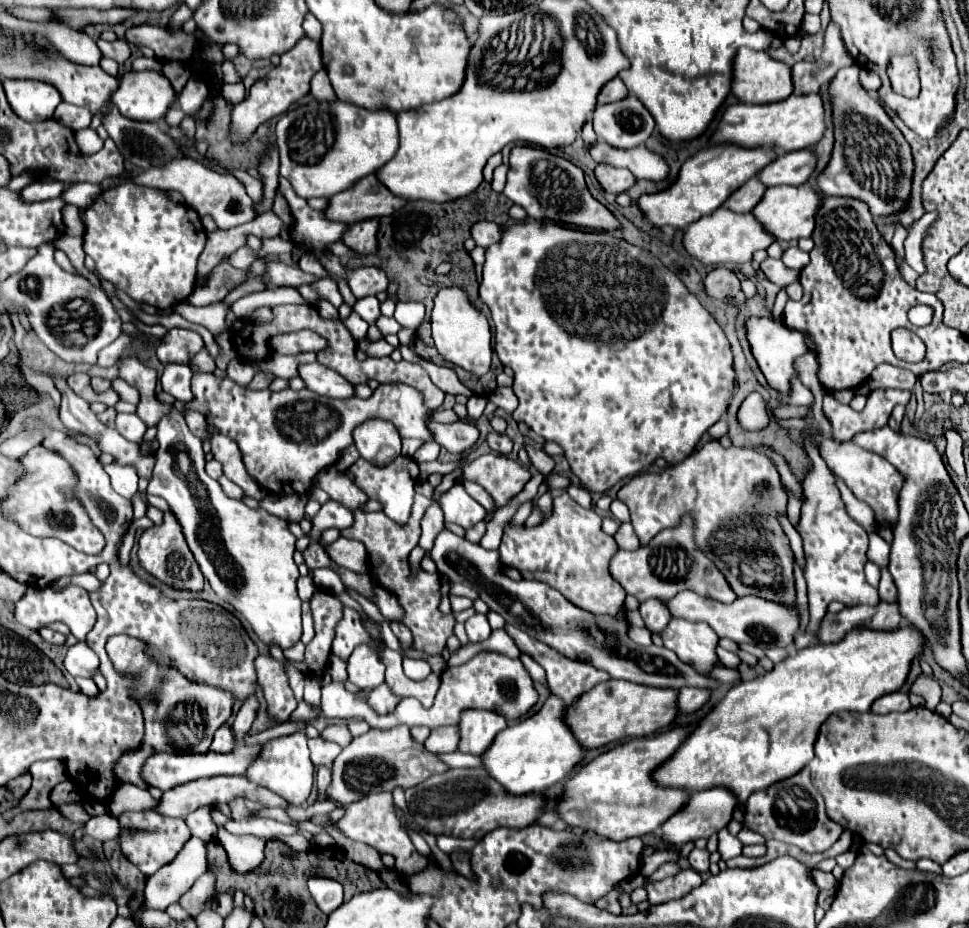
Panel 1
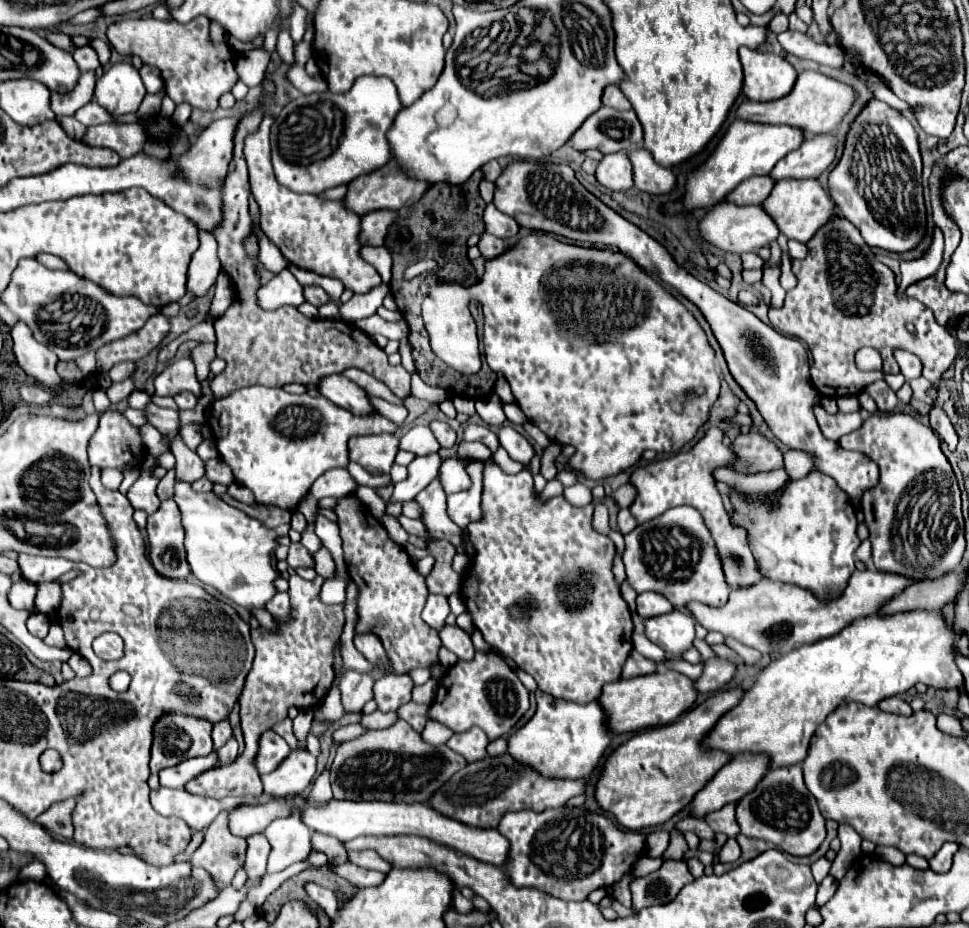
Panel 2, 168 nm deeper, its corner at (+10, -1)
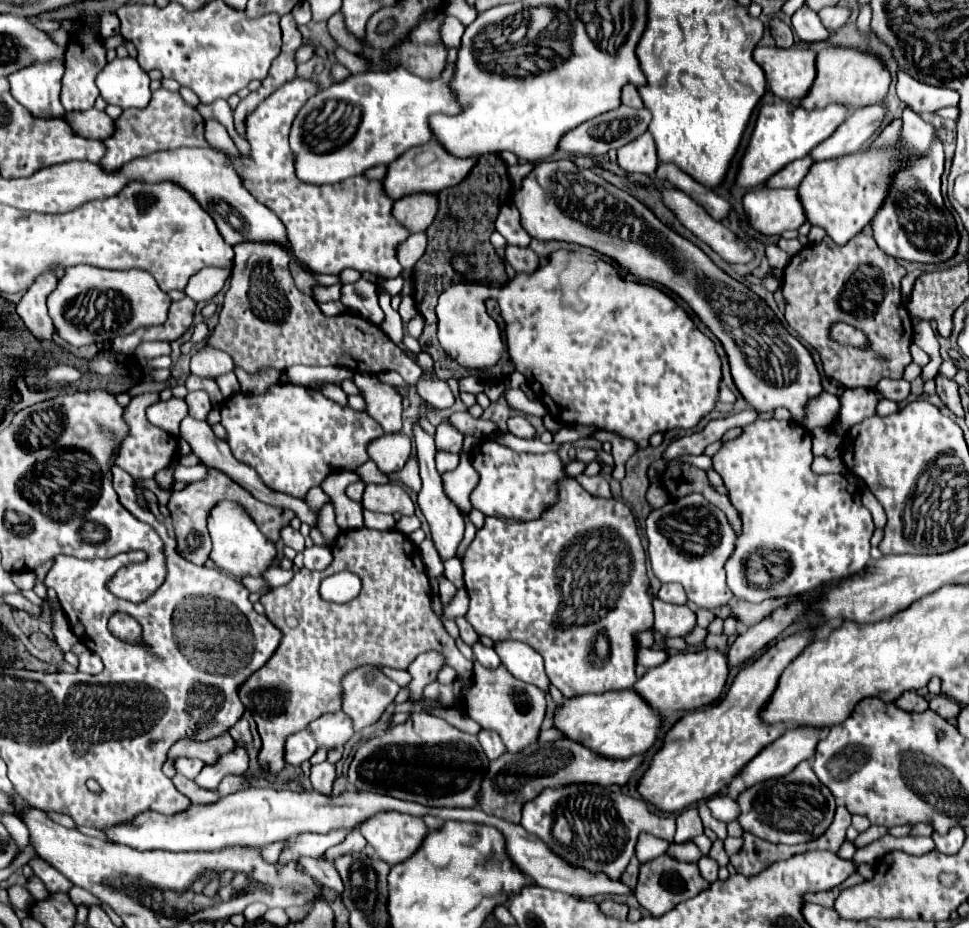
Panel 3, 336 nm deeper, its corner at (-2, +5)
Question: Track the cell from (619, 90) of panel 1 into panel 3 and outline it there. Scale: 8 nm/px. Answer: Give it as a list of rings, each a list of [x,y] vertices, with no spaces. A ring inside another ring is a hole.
[[[626,85],[622,89],[622,103],[628,105],[628,107],[634,107],[634,109],[642,109],[644,107],[644,103],[642,103],[642,99],[638,95],[638,89],[634,85]]]

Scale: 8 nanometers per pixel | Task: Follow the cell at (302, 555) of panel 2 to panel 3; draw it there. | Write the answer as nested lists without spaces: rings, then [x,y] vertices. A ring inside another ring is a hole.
[[[286,525],[286,527],[280,529],[280,537],[282,537],[282,541],[284,541],[288,547],[292,547],[294,551],[304,551],[304,537],[300,535],[300,531],[292,529],[290,525]]]

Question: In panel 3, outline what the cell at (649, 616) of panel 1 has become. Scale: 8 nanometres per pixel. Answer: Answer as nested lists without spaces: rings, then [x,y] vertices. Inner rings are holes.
[[[664,583],[662,589],[658,591],[658,597],[666,603],[676,603],[676,605],[684,605],[688,601],[684,587],[678,583]]]

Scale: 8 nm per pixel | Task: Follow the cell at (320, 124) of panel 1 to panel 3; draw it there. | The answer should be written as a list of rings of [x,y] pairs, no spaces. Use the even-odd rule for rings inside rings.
[[[456,49],[448,51],[446,67],[442,69],[440,77],[436,79],[422,79],[414,75],[408,69],[392,69],[392,71],[382,71],[382,73],[362,73],[362,75],[350,75],[340,83],[334,83],[328,89],[322,89],[316,97],[312,97],[302,111],[298,113],[292,131],[290,131],[290,147],[296,153],[296,173],[302,181],[306,183],[338,183],[356,175],[362,175],[366,169],[376,167],[376,165],[388,165],[390,161],[398,159],[406,149],[428,143],[434,135],[428,125],[428,117],[436,113],[444,115],[458,115],[462,113],[462,105],[458,105],[456,93],[450,89],[450,79],[456,69]],[[328,103],[338,105],[350,105],[360,111],[360,121],[334,121],[334,115],[330,109],[326,111]]]

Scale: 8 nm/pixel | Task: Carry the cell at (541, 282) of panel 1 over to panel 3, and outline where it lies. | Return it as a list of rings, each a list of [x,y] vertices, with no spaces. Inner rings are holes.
[[[562,249],[552,253],[548,265],[540,265],[538,273],[518,273],[502,289],[494,289],[494,299],[498,301],[502,317],[506,321],[506,343],[508,343],[508,353],[516,365],[516,371],[520,371],[526,377],[528,387],[550,409],[550,415],[562,425],[576,425],[576,423],[596,425],[598,429],[628,437],[636,441],[640,449],[644,449],[648,447],[648,439],[652,433],[670,431],[670,429],[690,429],[698,425],[700,419],[714,409],[720,379],[722,379],[722,365],[714,349],[714,343],[696,329],[688,313],[672,297],[668,297],[666,293],[662,293],[652,285],[644,285],[638,281],[624,281],[612,263],[602,261],[590,253]]]

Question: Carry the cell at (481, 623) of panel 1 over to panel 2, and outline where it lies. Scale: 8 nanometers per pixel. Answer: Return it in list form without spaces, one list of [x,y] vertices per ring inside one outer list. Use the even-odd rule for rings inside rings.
[[[444,625],[444,629],[440,631],[440,639],[442,639],[444,647],[448,647],[452,653],[458,655],[458,659],[472,659],[474,657],[472,637],[462,627]]]

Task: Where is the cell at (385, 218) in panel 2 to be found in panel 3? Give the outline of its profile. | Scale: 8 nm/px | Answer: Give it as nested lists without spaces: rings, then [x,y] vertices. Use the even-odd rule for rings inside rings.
[[[412,193],[394,203],[394,217],[402,221],[412,233],[424,231],[432,225],[438,213],[438,193]]]

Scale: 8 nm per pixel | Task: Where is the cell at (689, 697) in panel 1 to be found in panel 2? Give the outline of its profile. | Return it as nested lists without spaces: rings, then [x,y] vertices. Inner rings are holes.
[[[714,657],[714,659],[706,661],[702,677],[694,681],[696,693],[716,693],[716,691],[720,691],[732,679],[734,671],[736,671],[736,667],[728,659]]]

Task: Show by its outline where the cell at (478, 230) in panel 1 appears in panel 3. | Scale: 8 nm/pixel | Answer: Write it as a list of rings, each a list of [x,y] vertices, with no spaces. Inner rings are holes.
[[[514,245],[506,247],[506,261],[518,273],[534,273],[540,265],[540,259],[532,249],[522,249],[522,247],[514,247]]]

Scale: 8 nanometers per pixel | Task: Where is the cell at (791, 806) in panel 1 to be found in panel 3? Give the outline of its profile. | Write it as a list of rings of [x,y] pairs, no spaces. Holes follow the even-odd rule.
[[[802,761],[792,773],[768,779],[764,783],[752,785],[744,789],[738,799],[740,807],[738,823],[744,831],[770,841],[770,843],[786,843],[796,845],[804,841],[812,841],[814,837],[820,837],[834,819],[834,795],[826,785],[818,781],[808,761]]]

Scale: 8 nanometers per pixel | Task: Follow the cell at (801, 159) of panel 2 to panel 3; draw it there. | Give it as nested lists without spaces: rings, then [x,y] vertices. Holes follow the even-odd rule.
[[[882,103],[866,105],[862,109],[854,109],[852,115],[846,119],[846,125],[830,137],[830,141],[824,141],[810,157],[816,161],[830,159],[830,157],[844,157],[846,153],[854,153],[862,149],[862,145],[876,133],[882,119],[886,115],[886,107]]]

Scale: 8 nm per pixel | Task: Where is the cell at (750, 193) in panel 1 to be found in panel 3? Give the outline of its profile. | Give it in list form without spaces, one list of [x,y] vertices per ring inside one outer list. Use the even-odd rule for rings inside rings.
[[[810,155],[802,157],[798,161],[792,161],[790,165],[786,165],[786,169],[780,169],[774,177],[770,177],[770,181],[766,181],[766,185],[772,189],[798,187],[802,183],[802,179],[806,177],[808,169],[812,167],[812,163],[814,163],[814,159]]]

